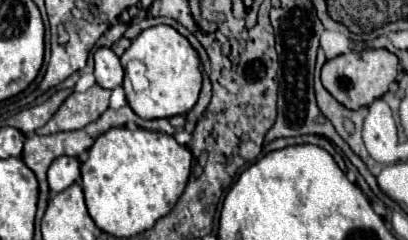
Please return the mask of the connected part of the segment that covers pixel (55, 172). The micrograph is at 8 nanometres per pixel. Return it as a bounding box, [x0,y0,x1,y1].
[47,156,79,192]

